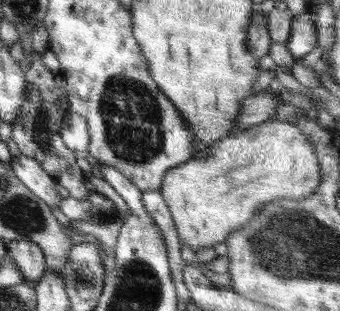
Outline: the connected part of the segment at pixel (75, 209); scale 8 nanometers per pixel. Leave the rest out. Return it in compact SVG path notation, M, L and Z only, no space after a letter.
M90 191L85 200L61 197L60 209L69 220L90 220L103 225L119 219L113 201L95 191Z

